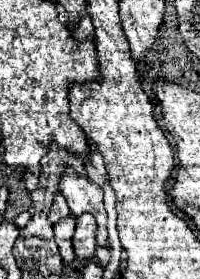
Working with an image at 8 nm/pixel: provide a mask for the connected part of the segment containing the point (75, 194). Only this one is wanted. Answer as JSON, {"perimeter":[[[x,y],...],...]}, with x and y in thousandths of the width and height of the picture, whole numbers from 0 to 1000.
{"perimeter":[[[360,602],[320,609],[290,652],[300,695],[330,710],[350,760],[370,774],[400,774],[400,760],[460,760],[460,774],[490,796],[490,839],[480,860],[500,882],[540,882],[540,839],[530,839],[530,753],[510,724],[510,674],[440,645],[430,631],[390,631]]]}

